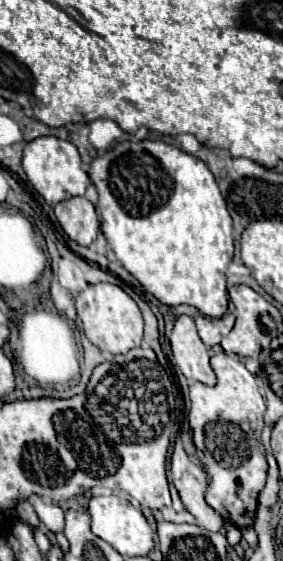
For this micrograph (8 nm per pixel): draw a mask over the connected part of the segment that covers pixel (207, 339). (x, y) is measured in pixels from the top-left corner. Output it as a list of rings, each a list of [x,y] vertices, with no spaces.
[[[229,313],[220,319],[207,318],[207,316],[197,316],[197,318],[195,318],[199,338],[203,340],[203,344],[205,344],[207,348],[219,344],[221,338],[223,338],[222,335],[228,334],[233,328],[234,323],[235,316]]]

